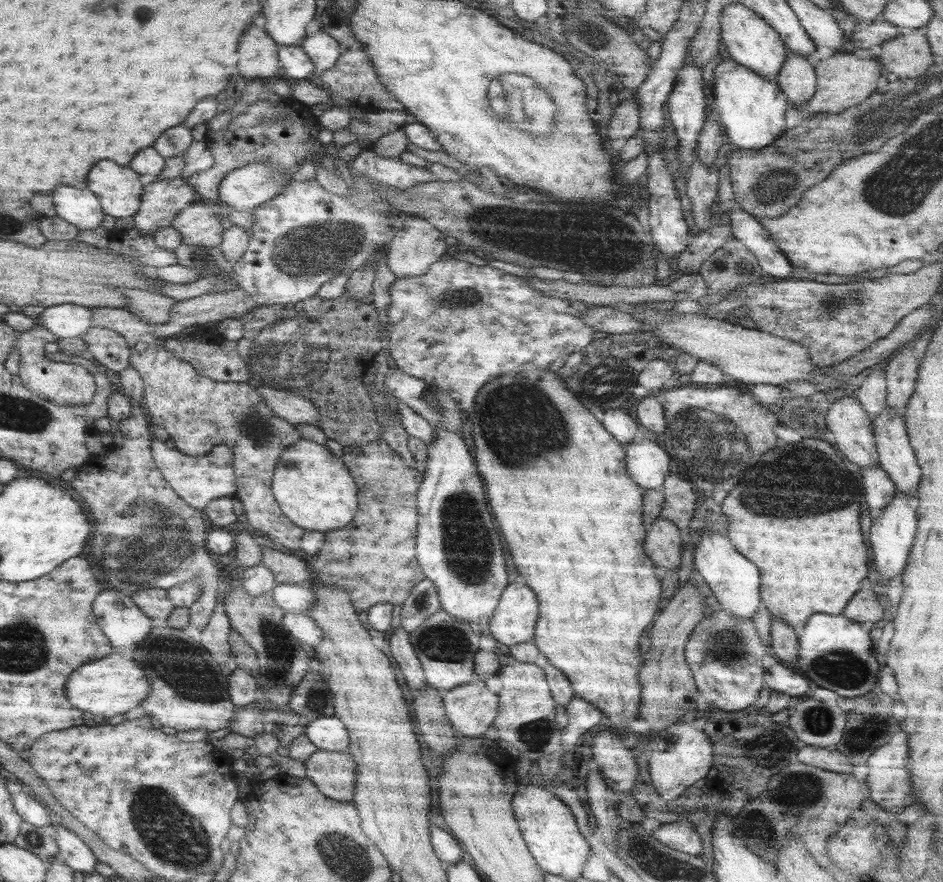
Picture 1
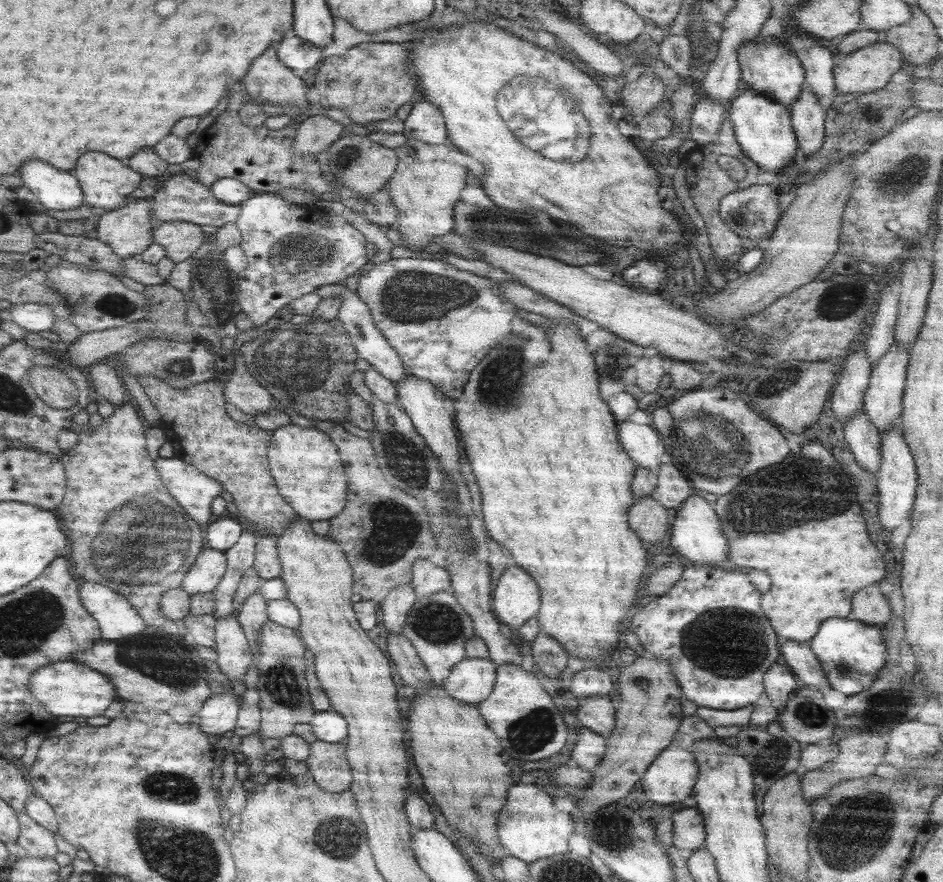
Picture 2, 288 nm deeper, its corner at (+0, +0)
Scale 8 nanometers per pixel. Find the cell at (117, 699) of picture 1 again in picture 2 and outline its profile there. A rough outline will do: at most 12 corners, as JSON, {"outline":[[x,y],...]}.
{"outline":[[73,660],[31,676],[31,696],[59,716],[103,716],[107,676]]}

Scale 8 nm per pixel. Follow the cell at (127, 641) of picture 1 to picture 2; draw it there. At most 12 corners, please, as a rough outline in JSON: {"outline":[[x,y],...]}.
{"outline":[[79,584],[81,606],[101,640],[147,628],[139,612],[101,584]]}

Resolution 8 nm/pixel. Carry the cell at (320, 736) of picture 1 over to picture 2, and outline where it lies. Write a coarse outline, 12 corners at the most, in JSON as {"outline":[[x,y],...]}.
{"outline":[[317,712],[311,736],[343,744],[347,722],[339,712]]}

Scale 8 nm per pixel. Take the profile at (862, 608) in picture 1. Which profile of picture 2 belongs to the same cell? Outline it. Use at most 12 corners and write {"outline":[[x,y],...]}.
{"outline":[[879,588],[853,594],[847,620],[883,626],[891,620],[889,602]]}

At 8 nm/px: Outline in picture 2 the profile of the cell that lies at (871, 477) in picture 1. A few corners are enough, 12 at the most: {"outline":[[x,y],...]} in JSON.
{"outline":[[863,408],[843,426],[843,438],[863,472],[875,474],[881,434]]}

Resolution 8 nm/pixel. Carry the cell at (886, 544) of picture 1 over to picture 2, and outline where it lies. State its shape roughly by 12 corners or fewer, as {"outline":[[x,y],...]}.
{"outline":[[901,426],[881,434],[877,520],[891,532],[913,512],[917,470]]}

